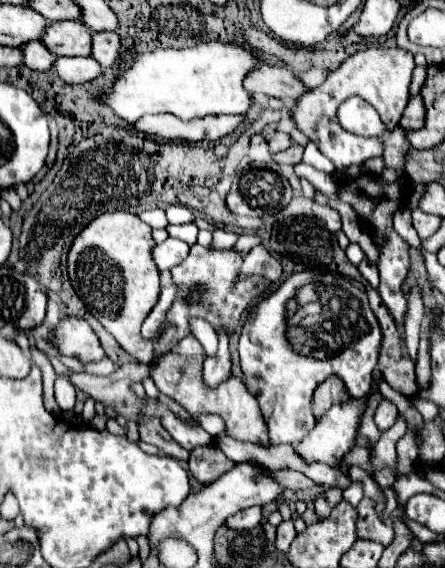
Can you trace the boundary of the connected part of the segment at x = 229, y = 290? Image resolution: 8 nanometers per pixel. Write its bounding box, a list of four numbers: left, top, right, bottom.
[154,245,270,355]

